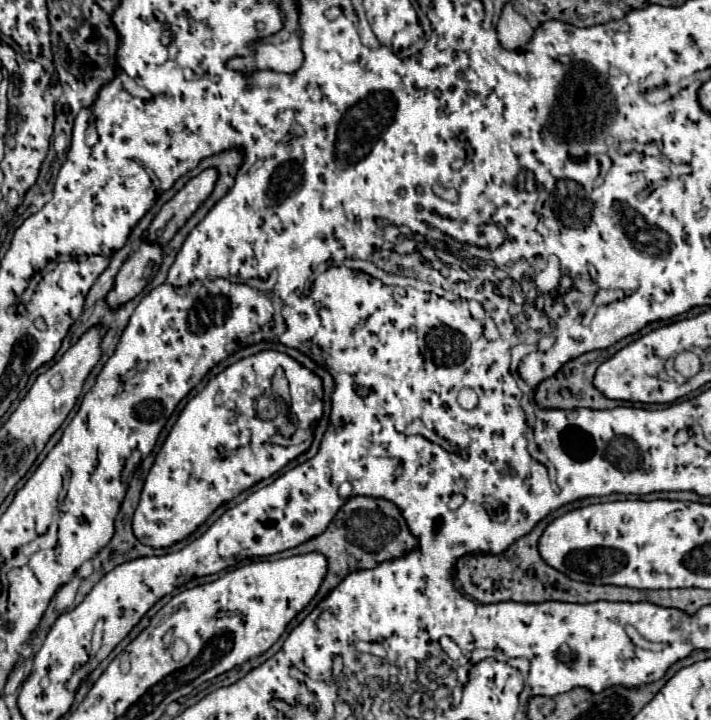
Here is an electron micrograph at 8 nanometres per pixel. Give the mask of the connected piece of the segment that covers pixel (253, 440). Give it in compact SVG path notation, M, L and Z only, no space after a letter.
M264 350L228 366L214 376L200 394L188 400L156 454L132 520L134 534L142 544L168 548L184 540L220 504L236 498L256 482L270 478L310 446L272 444L266 438L264 422L258 426L256 398L272 390L270 382L276 368L282 368L288 378L294 414L306 414L312 422L322 416L322 380L288 354Z

